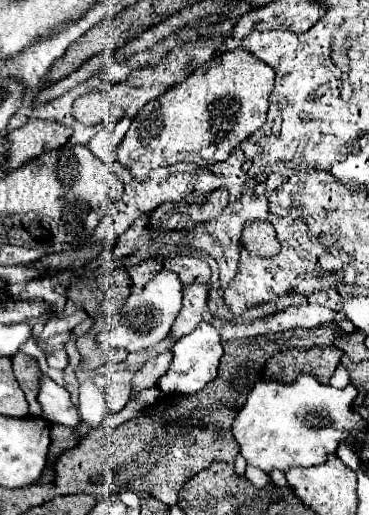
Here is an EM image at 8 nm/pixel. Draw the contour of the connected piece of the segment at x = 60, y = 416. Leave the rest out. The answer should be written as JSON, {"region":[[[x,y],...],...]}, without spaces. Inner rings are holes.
{"region":[[[42,374],[42,386],[38,394],[38,402],[42,404],[44,418],[54,424],[64,426],[80,426],[82,418],[78,408],[71,401],[70,393],[56,382],[52,382],[46,374]]]}

